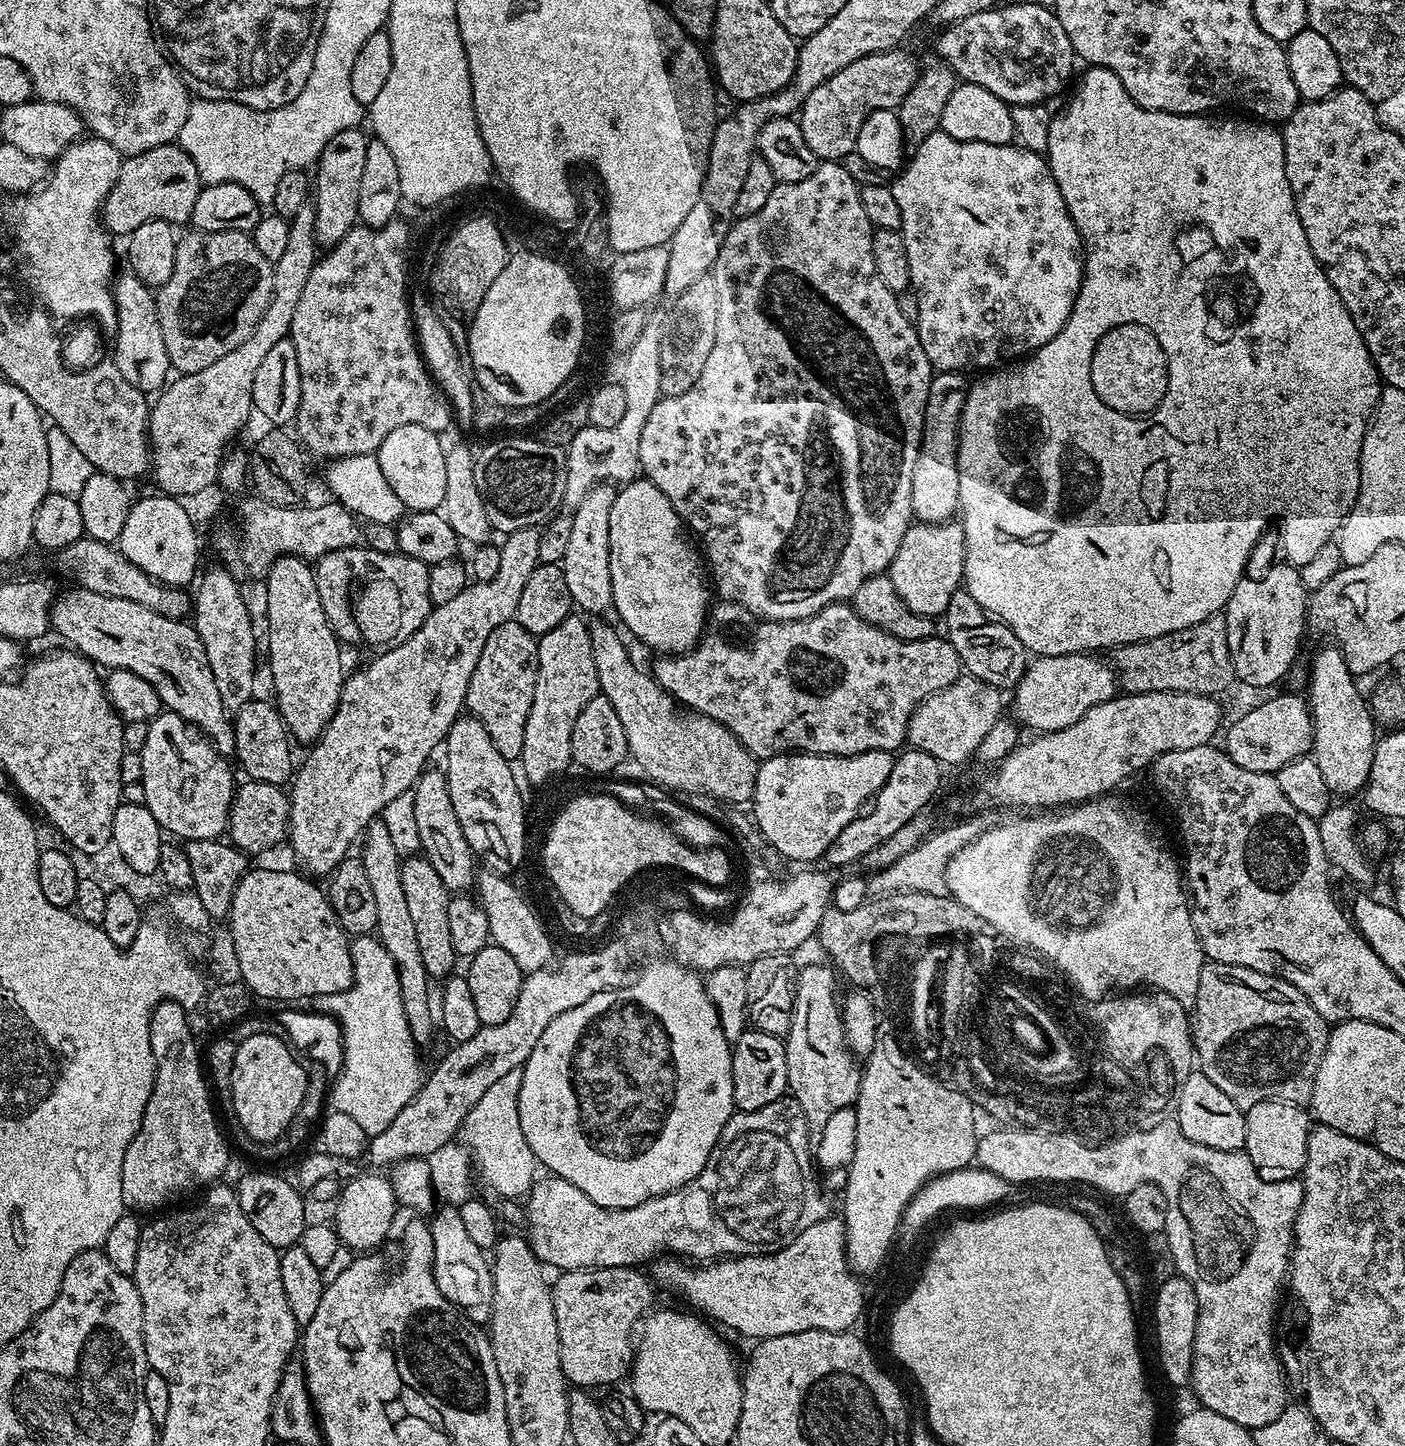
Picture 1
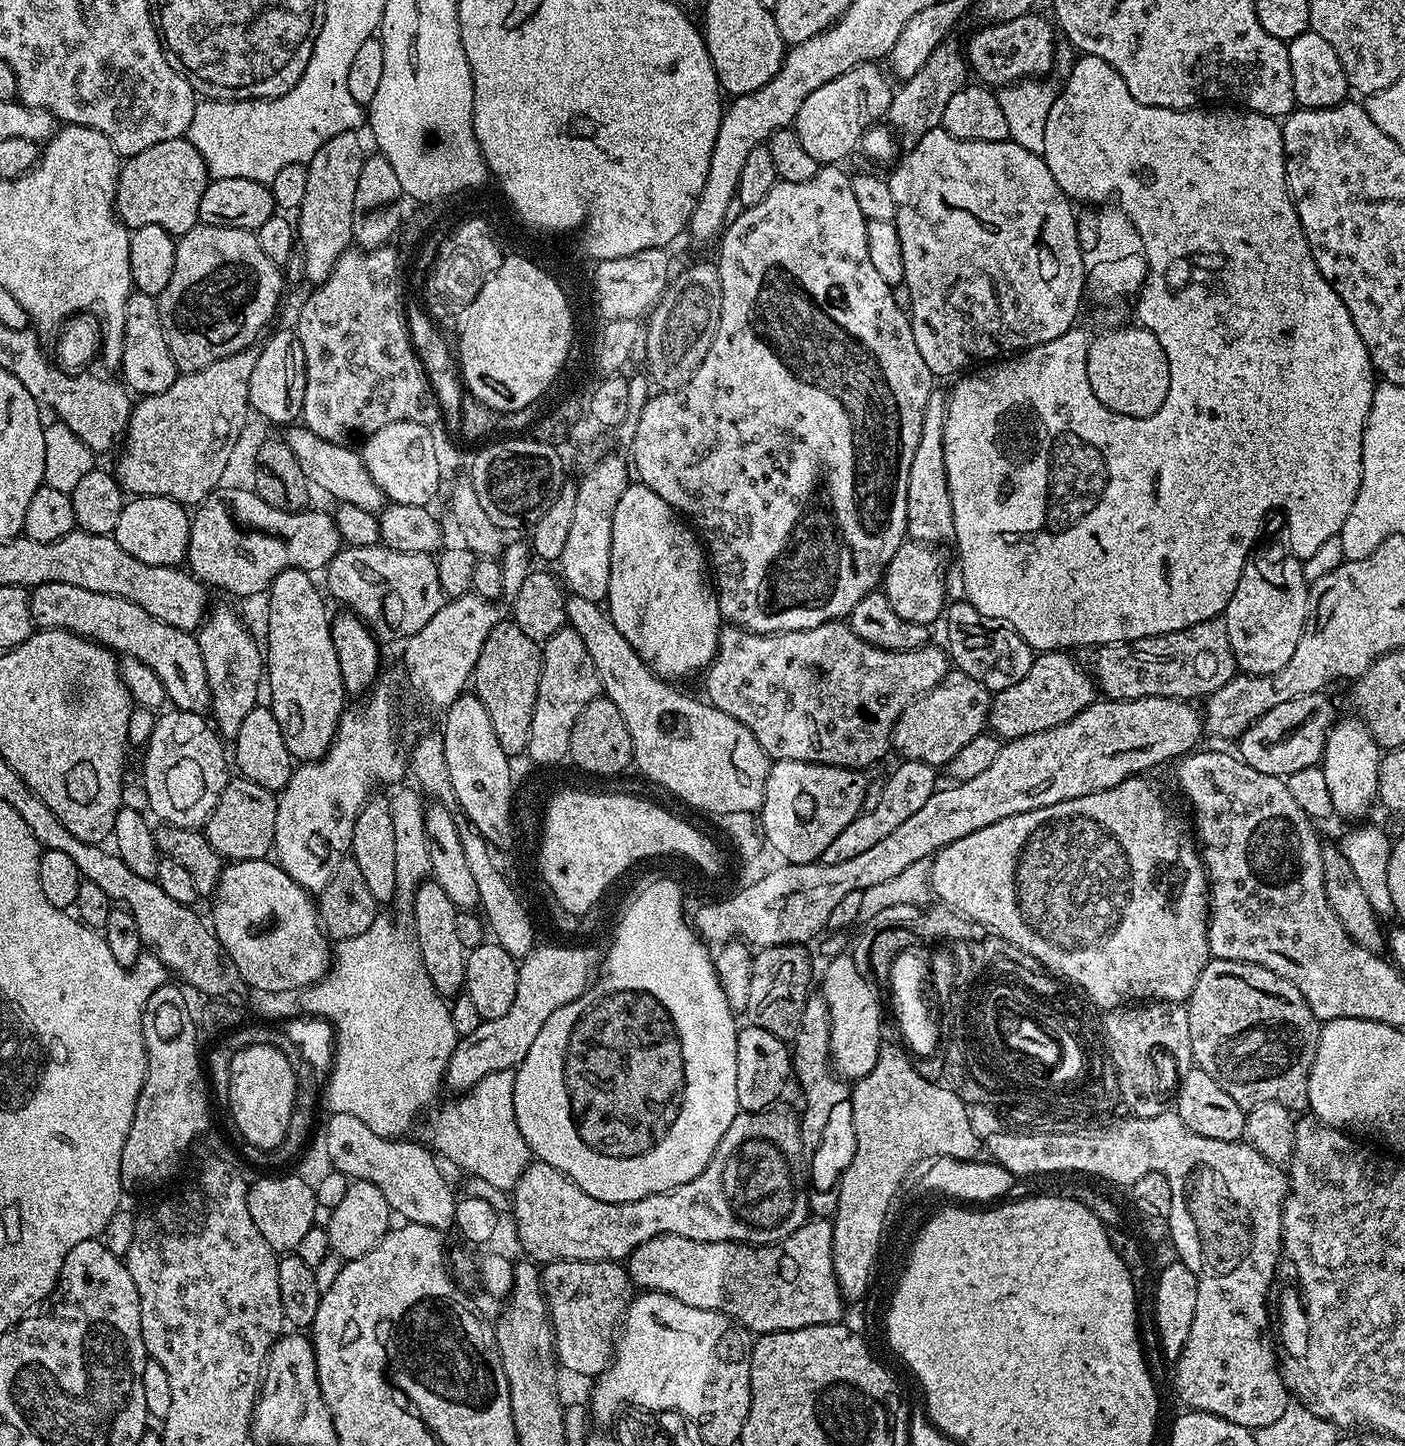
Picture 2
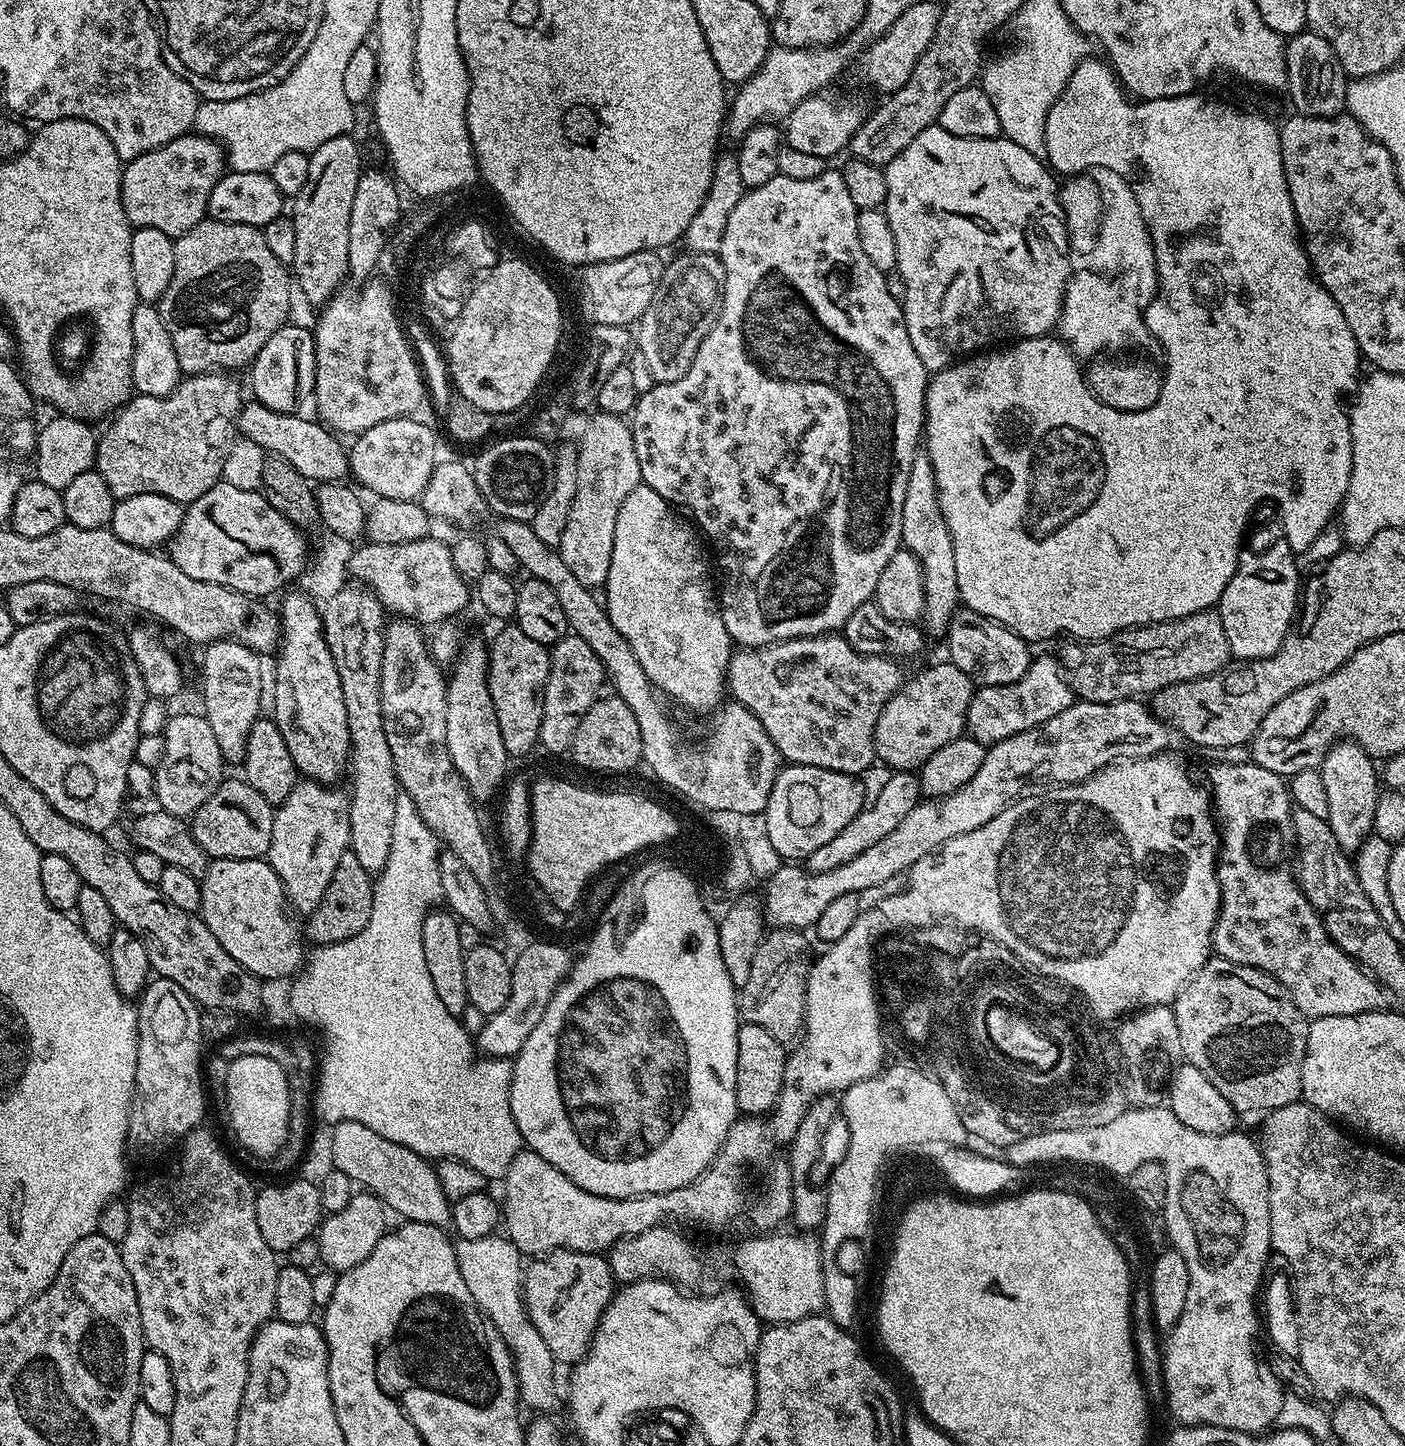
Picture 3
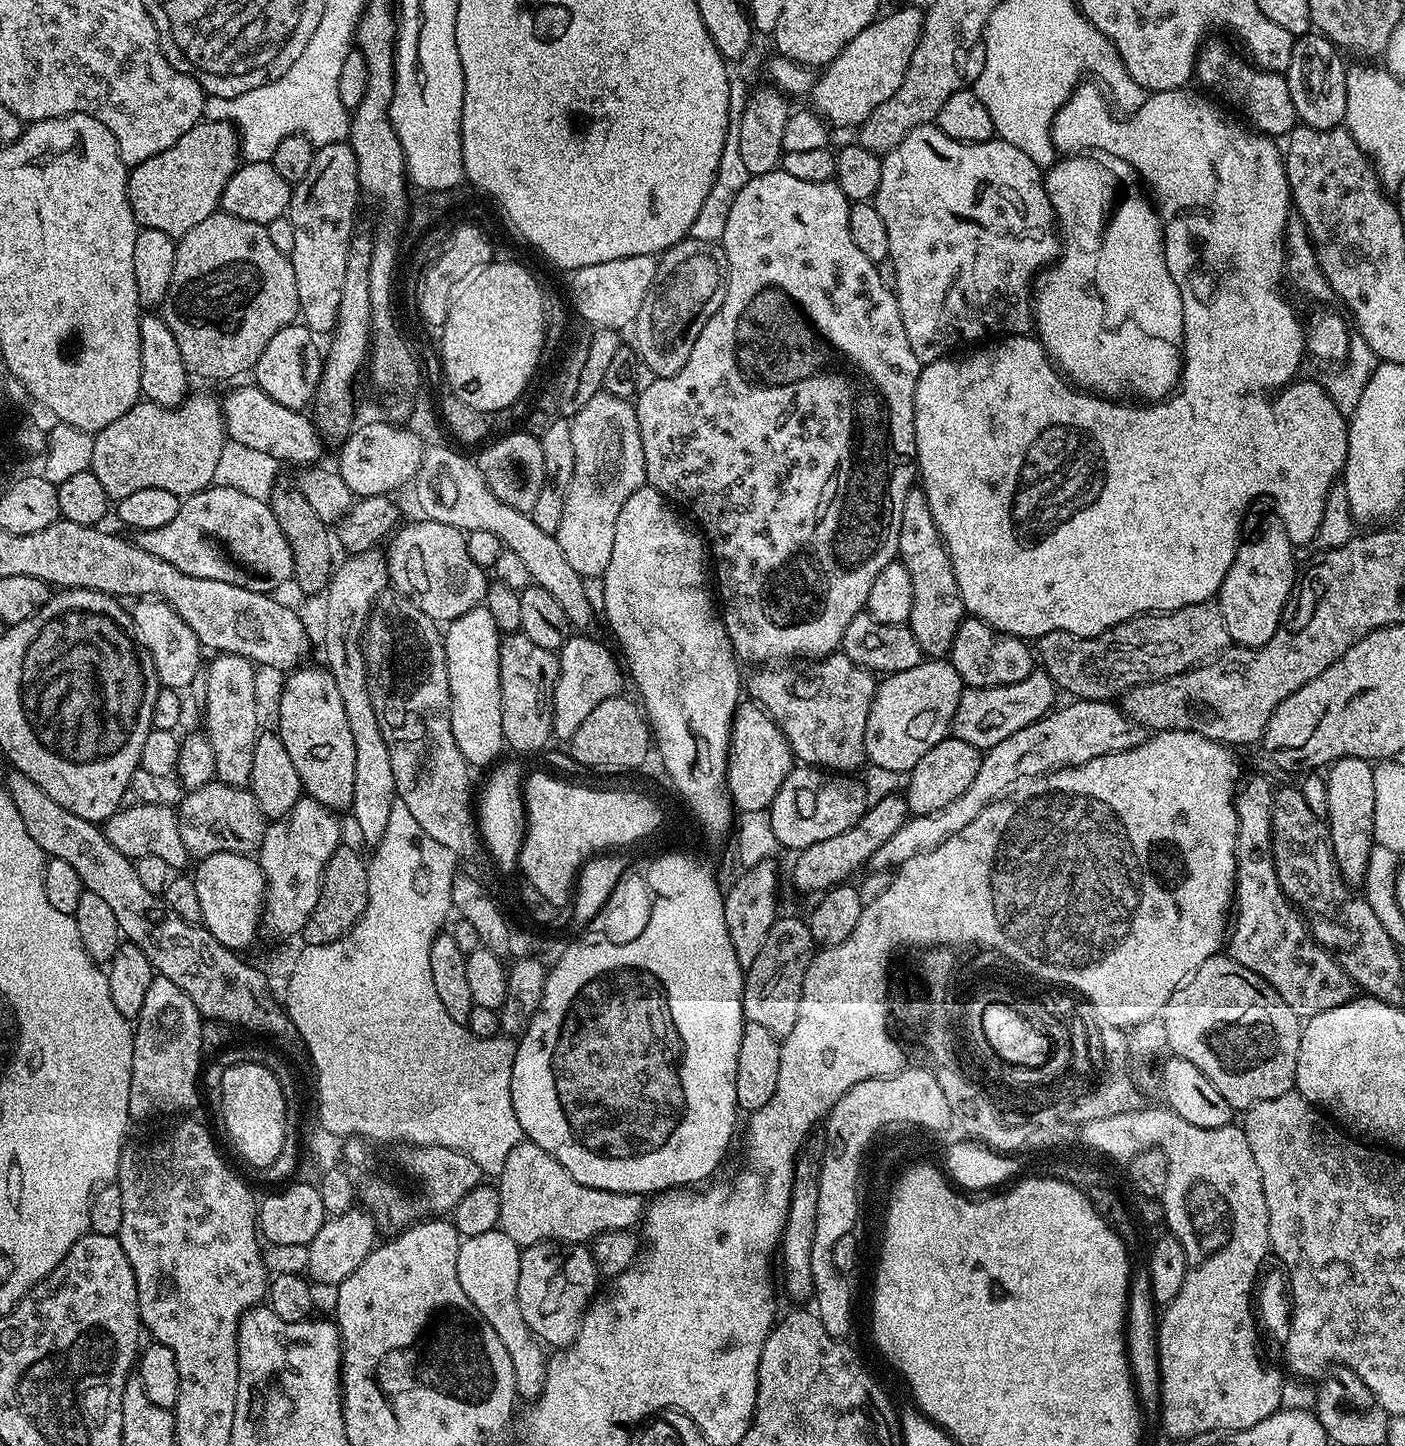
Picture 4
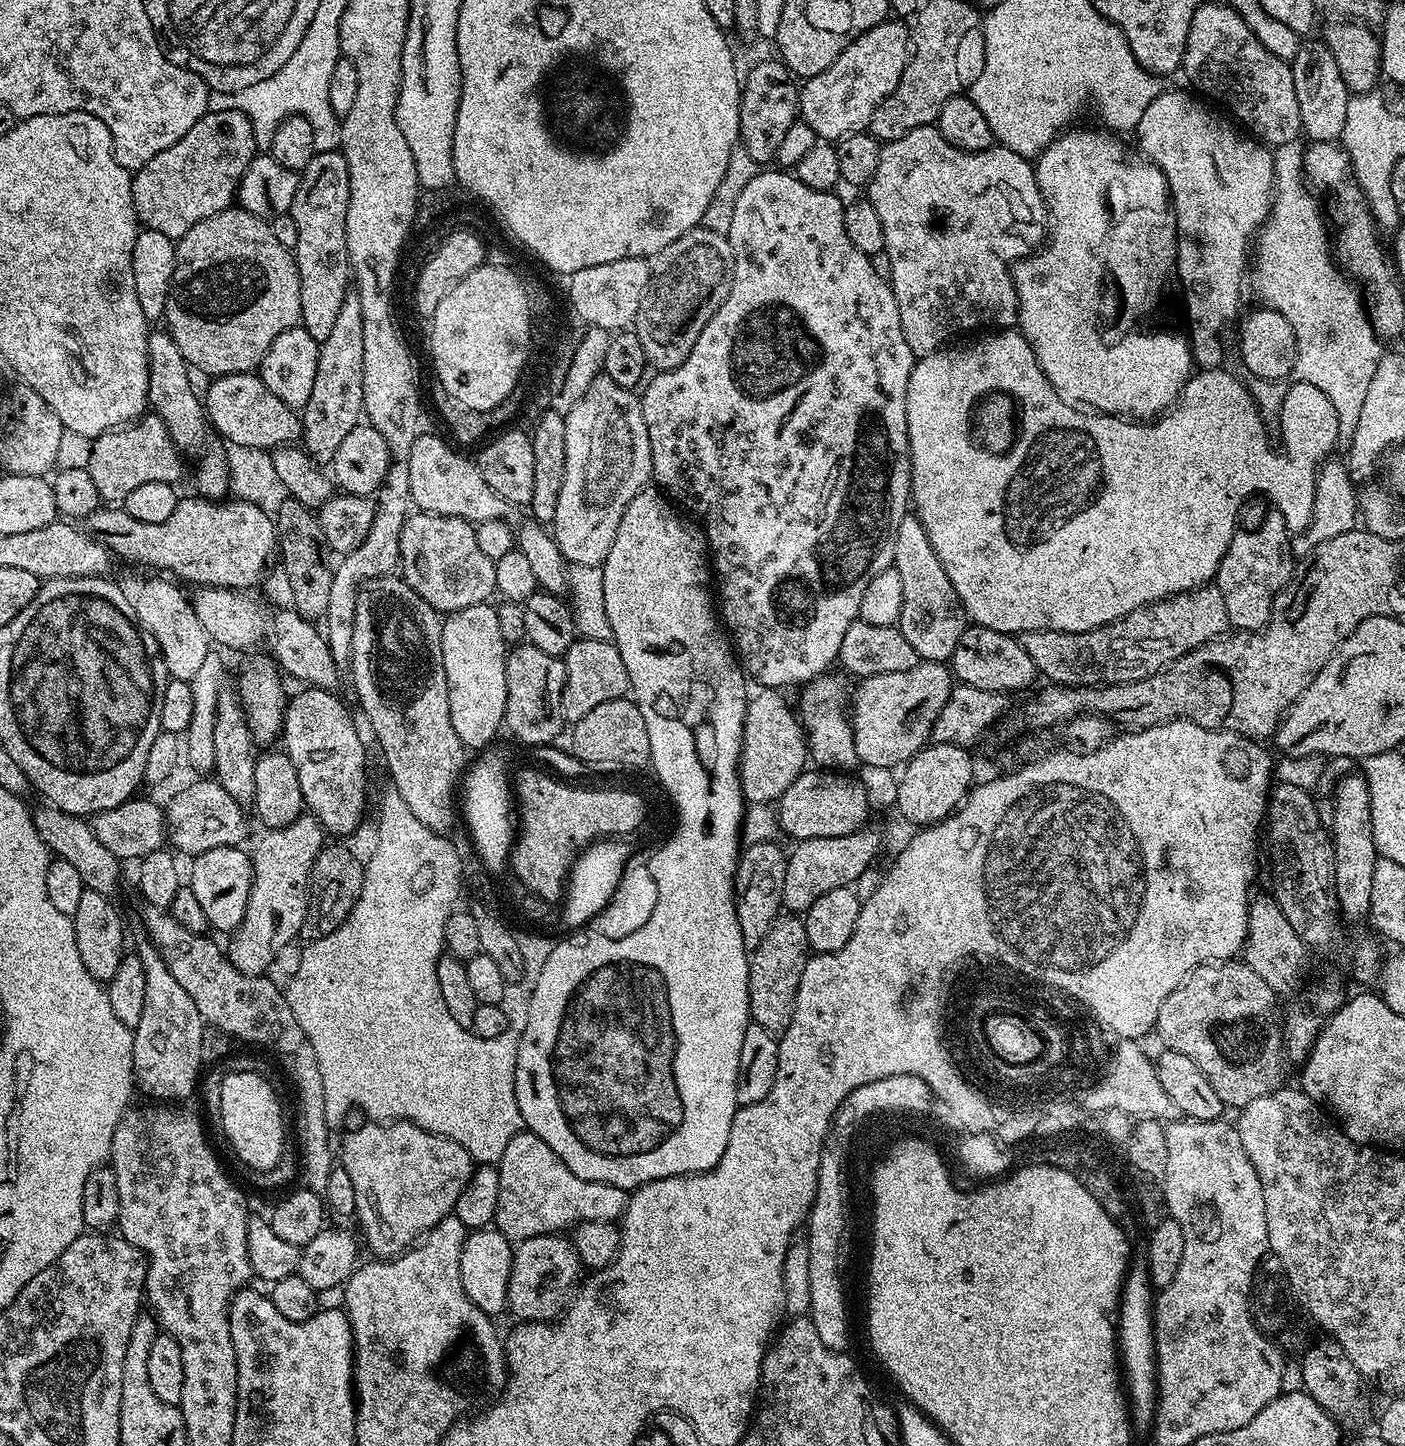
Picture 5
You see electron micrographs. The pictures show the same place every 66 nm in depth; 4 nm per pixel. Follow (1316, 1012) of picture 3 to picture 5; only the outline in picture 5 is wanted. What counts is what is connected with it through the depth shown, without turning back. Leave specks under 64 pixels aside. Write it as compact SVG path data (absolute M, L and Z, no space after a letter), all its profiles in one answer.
M1268 894L1265 896L1253 895L1248 906L1248 936L1244 939L1242 949L1243 963L1248 964L1250 970L1254 970L1254 974L1258 974L1258 978L1262 978L1262 982L1266 982L1266 986L1270 986L1272 992L1283 994L1283 992L1292 992L1299 986L1300 979L1304 976L1304 967L1308 964L1308 955L1310 955L1309 947L1286 922L1285 915L1282 914L1282 910L1276 905L1272 896Z

